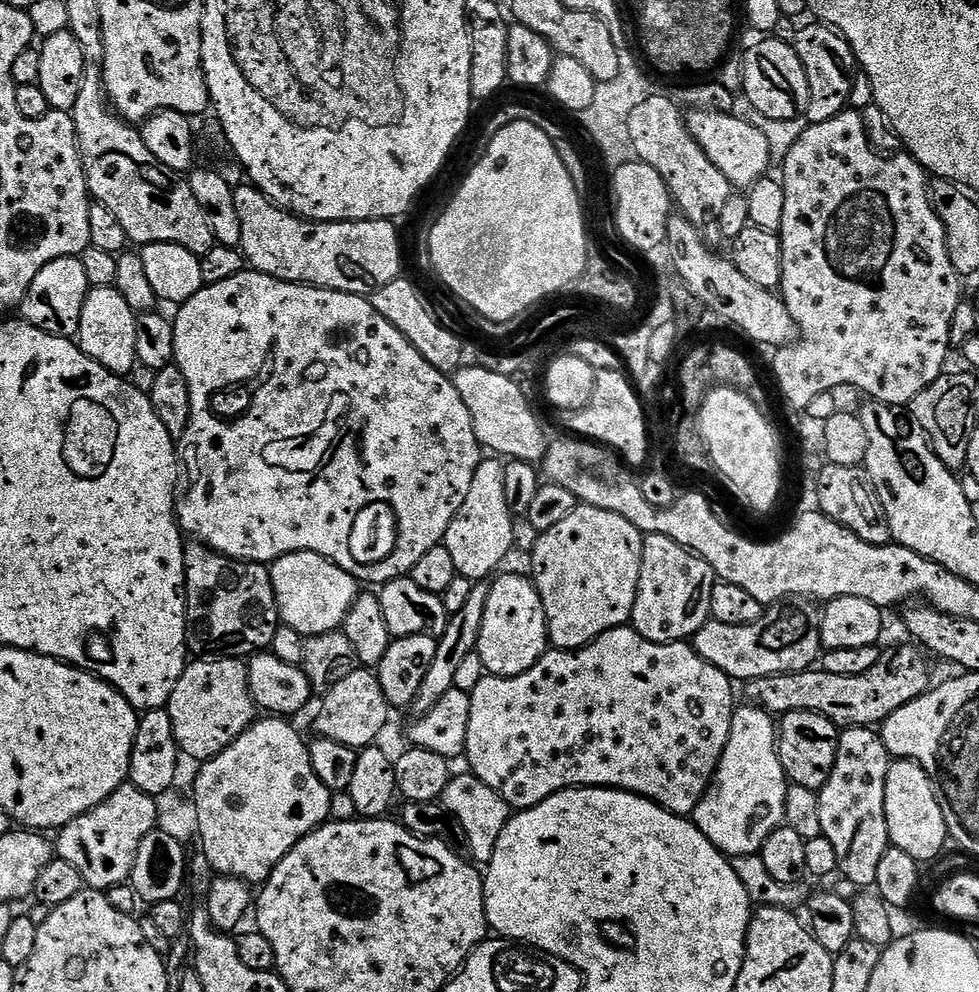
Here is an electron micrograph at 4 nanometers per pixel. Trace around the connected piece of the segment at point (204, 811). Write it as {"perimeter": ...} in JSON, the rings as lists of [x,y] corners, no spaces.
{"perimeter":[[[284,718],[257,719],[234,742],[230,742],[230,746],[199,765],[200,773],[194,777],[198,841],[204,847],[204,856],[213,873],[239,876],[249,886],[262,886],[278,862],[282,862],[282,858],[294,850],[297,842],[329,819],[332,793],[322,778],[314,774],[308,744],[292,724],[295,723]]]}

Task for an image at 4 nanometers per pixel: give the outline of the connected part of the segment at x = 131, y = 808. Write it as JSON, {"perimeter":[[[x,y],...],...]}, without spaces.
{"perimeter":[[[125,782],[106,798],[106,802],[59,829],[57,836],[60,837],[55,837],[54,852],[59,859],[75,866],[87,887],[107,890],[118,887],[131,877],[134,858],[138,858],[138,846],[142,846],[142,838],[156,827],[156,797]]]}

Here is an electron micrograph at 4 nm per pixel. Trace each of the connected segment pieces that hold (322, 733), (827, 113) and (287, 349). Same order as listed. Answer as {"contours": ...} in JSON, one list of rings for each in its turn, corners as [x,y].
{"contours":[[[[363,666],[356,667],[353,672],[346,674],[338,686],[323,693],[320,713],[316,716],[317,737],[334,742],[342,742],[357,750],[377,743],[376,740],[384,732],[388,724],[390,705],[386,694],[382,694],[382,686],[378,682],[375,671]]],[[[811,22],[794,39],[794,47],[802,66],[806,70],[806,82],[810,82],[810,102],[806,119],[809,124],[830,122],[838,113],[849,107],[848,99],[852,96],[852,87],[856,84],[858,65],[856,55],[835,28],[823,22]]],[[[246,270],[234,278],[226,278],[226,282],[218,282],[201,288],[198,294],[194,294],[189,300],[185,300],[183,304],[179,305],[177,312],[180,313],[174,316],[172,326],[174,350],[176,351],[174,362],[180,367],[182,374],[186,374],[186,382],[190,386],[190,426],[182,438],[182,464],[186,469],[188,489],[185,492],[183,489],[182,495],[179,497],[176,514],[181,529],[189,537],[192,535],[192,538],[195,538],[199,543],[207,544],[208,547],[213,548],[216,552],[221,552],[224,556],[235,560],[245,560],[251,564],[271,565],[273,560],[282,558],[291,552],[317,552],[325,556],[326,559],[333,560],[335,564],[342,566],[342,570],[346,570],[356,580],[368,586],[383,586],[392,580],[407,577],[411,573],[412,567],[418,562],[418,558],[422,558],[422,554],[426,554],[426,550],[430,550],[434,545],[443,541],[454,514],[458,514],[462,502],[466,502],[466,494],[470,494],[470,482],[474,482],[474,470],[478,470],[482,459],[482,449],[474,434],[474,422],[470,418],[470,410],[466,410],[466,402],[462,402],[451,379],[434,366],[430,366],[430,362],[426,362],[426,358],[422,358],[422,354],[418,354],[418,350],[414,350],[412,343],[401,332],[394,330],[394,326],[390,326],[390,322],[386,322],[386,318],[382,318],[382,314],[378,314],[378,310],[374,310],[371,299],[354,292],[335,292],[329,288],[312,288],[309,284],[291,284],[255,270]]]]}

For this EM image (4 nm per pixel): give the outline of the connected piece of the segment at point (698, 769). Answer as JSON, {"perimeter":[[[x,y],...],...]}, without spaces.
{"perimeter":[[[631,626],[615,628],[602,634],[597,640],[591,640],[584,648],[571,650],[549,650],[530,670],[517,676],[484,675],[482,682],[474,686],[470,693],[470,726],[466,730],[466,750],[464,756],[470,767],[471,775],[478,777],[490,790],[494,790],[507,802],[509,809],[523,810],[538,806],[546,798],[568,788],[619,788],[622,792],[633,792],[635,796],[644,796],[660,804],[675,816],[691,817],[698,802],[708,793],[716,768],[726,750],[732,725],[732,687],[734,681],[718,666],[710,666],[693,650],[691,643],[659,644],[642,638]]]}

